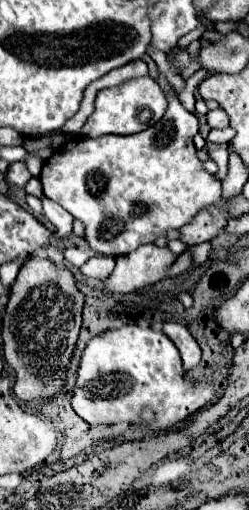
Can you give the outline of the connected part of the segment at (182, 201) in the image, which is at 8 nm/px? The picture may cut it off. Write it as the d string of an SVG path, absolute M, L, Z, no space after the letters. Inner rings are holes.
M177 96L167 100L169 108L157 126L131 136L71 138L43 164L43 194L83 222L83 238L95 254L129 254L171 228L183 228L203 206L221 200L221 182L203 168L193 146L197 118L181 106ZM153 156L155 174L151 174Z

